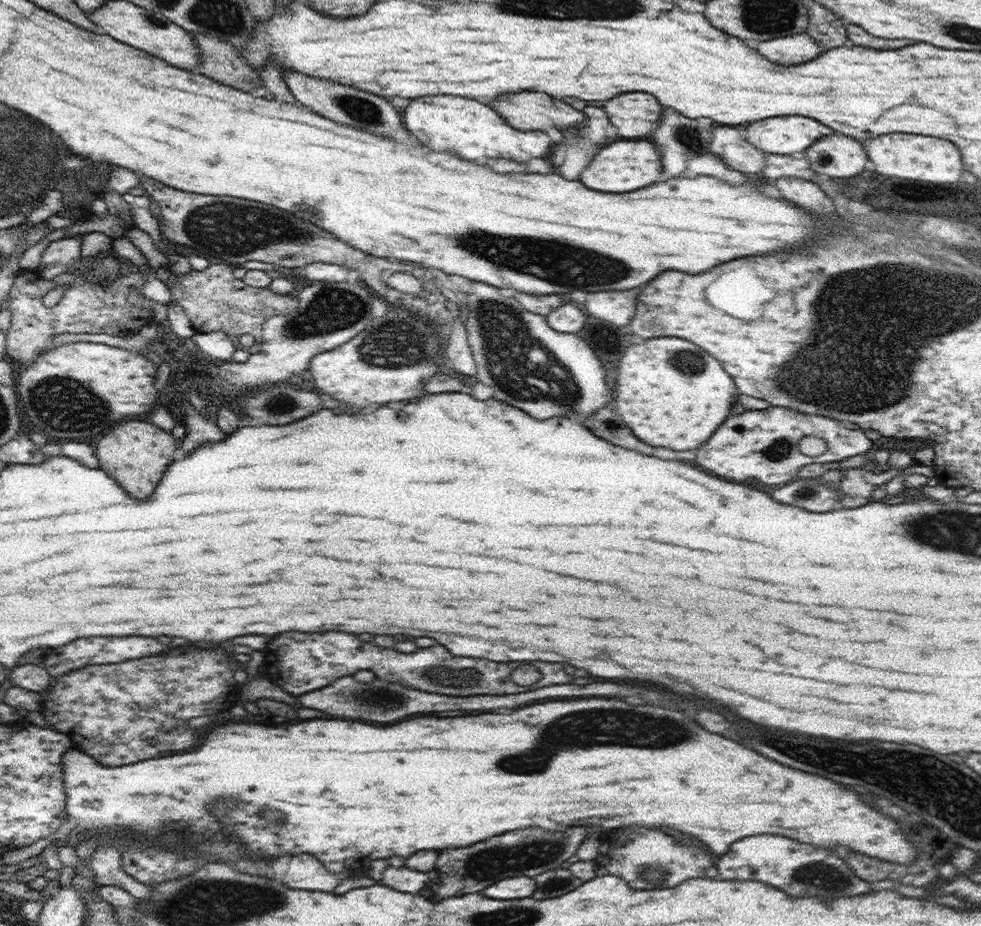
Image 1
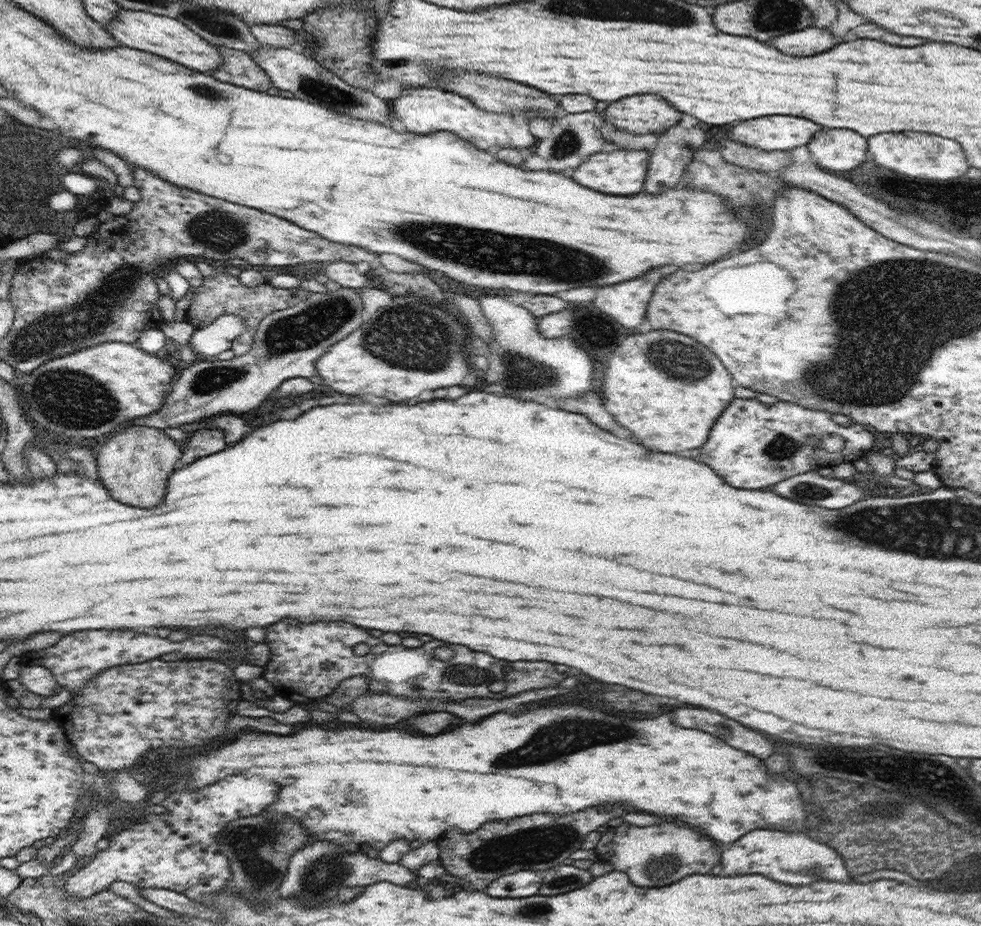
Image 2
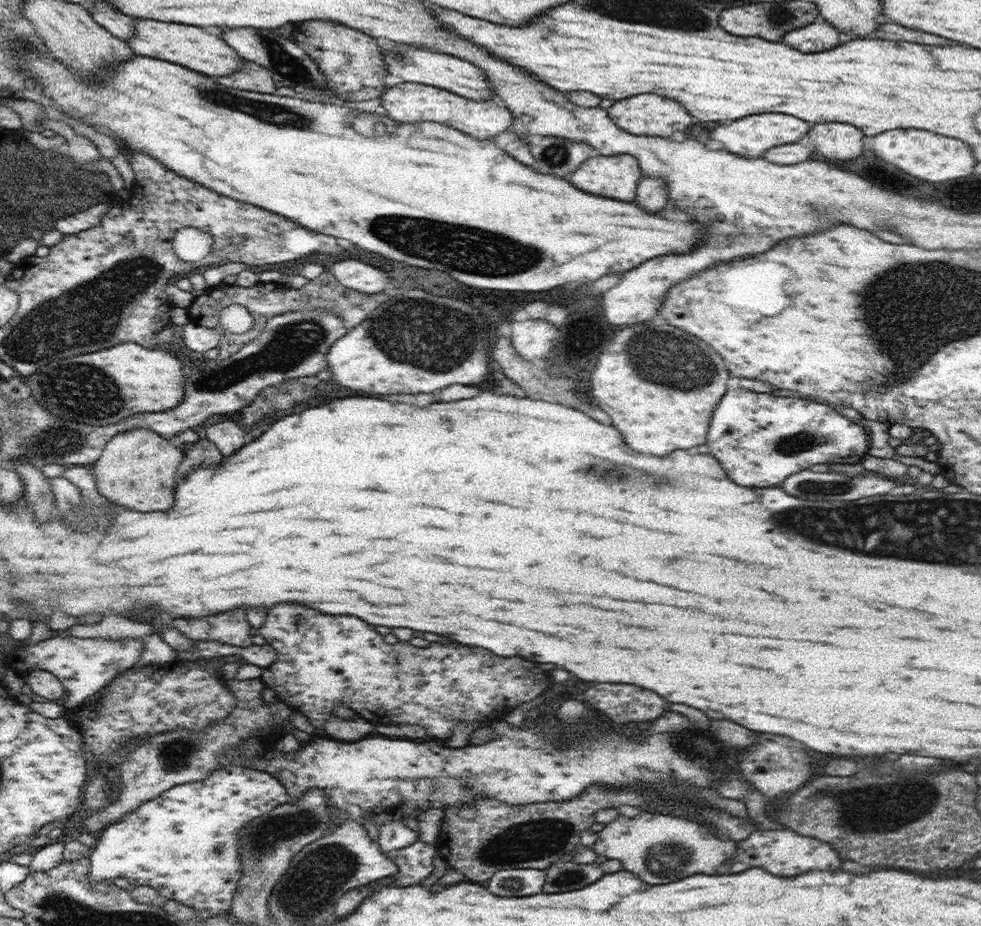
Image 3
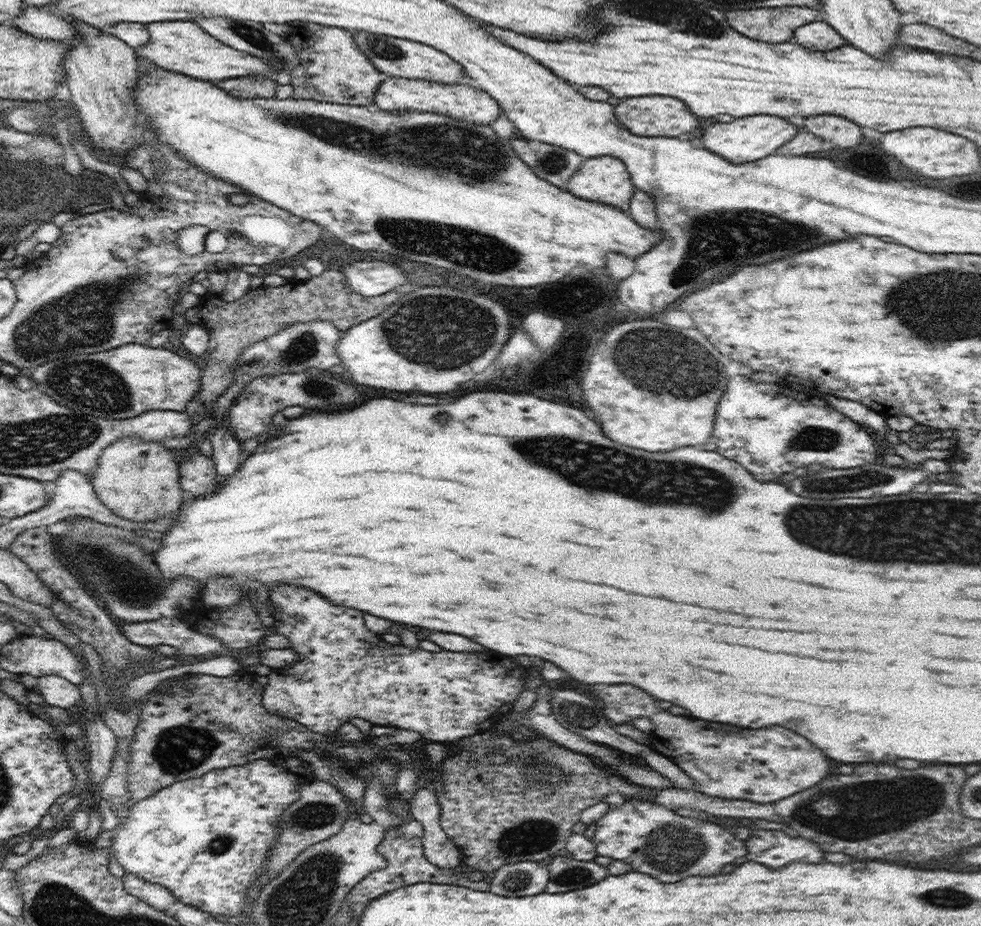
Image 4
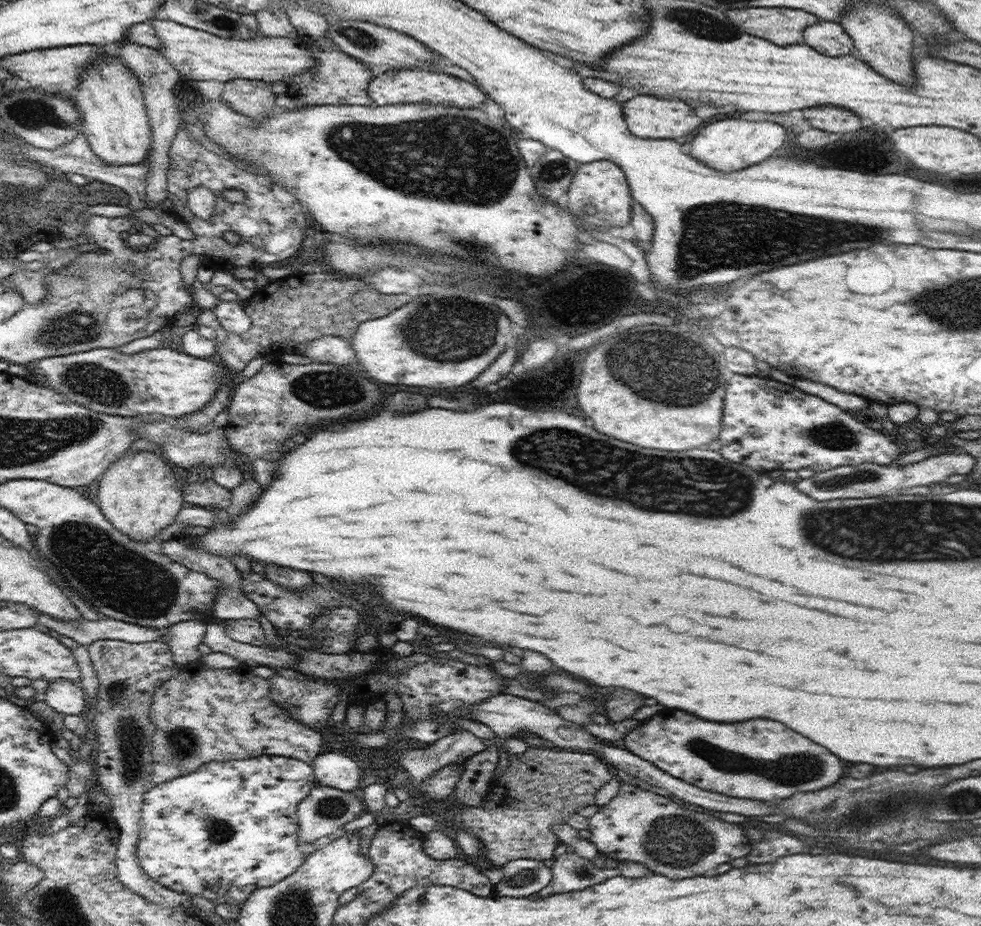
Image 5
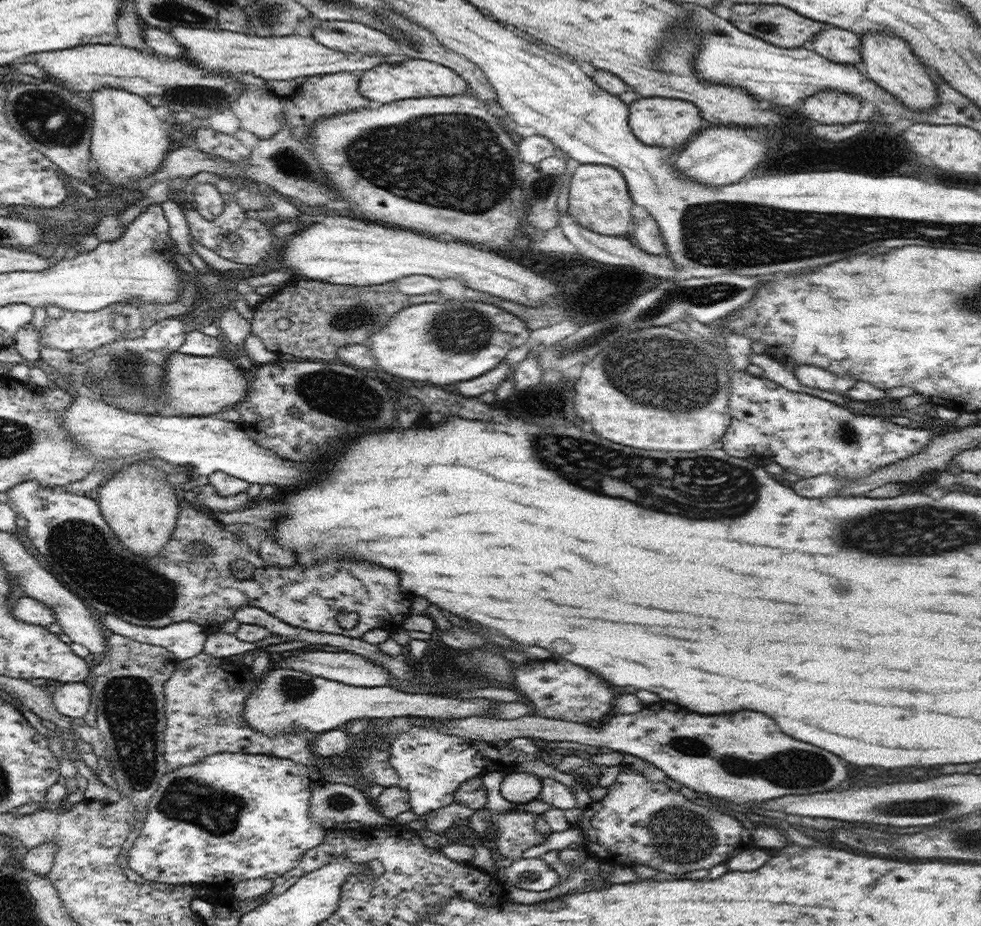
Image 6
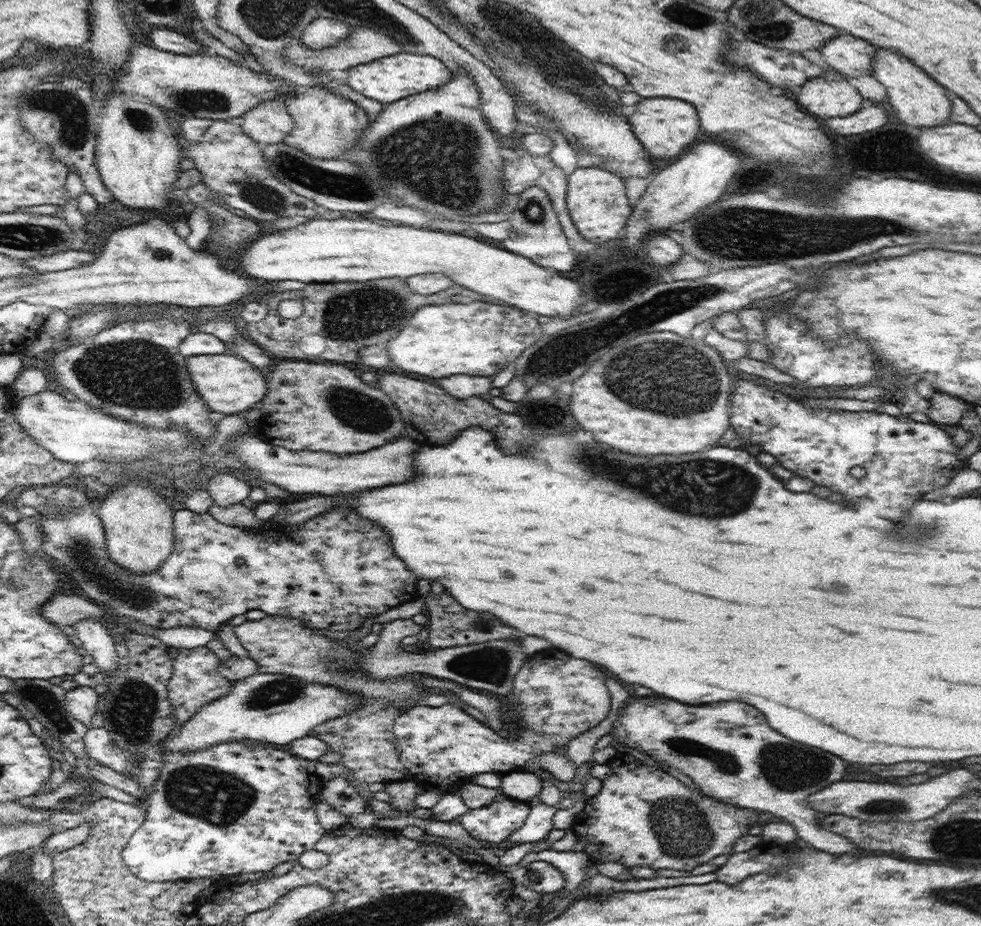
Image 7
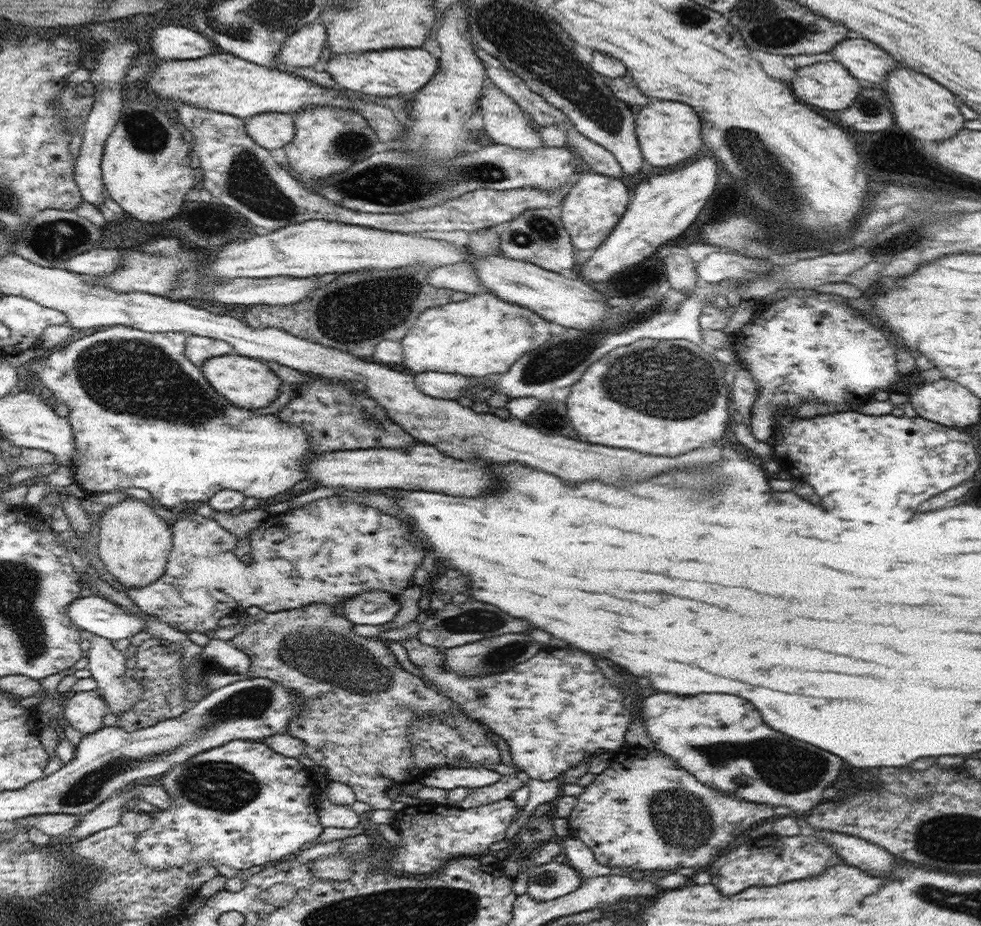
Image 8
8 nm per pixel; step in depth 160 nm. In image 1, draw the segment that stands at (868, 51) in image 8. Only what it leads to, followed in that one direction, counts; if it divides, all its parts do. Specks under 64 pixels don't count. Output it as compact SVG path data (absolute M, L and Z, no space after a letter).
M802 32L788 38L774 38L760 42L756 48L766 60L774 64L802 64L808 60L814 60L820 54L820 46L806 33Z

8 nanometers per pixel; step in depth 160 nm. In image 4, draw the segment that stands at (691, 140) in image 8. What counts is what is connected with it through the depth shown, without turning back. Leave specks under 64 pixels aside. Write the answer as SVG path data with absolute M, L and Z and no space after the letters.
M646 96L646 98L626 98L622 100L616 108L614 108L616 118L630 130L632 134L638 136L654 136L654 137L683 137L680 134L690 132L696 128L698 120L694 118L694 114L688 110L688 106L684 102L680 102L678 98L670 98L670 96Z

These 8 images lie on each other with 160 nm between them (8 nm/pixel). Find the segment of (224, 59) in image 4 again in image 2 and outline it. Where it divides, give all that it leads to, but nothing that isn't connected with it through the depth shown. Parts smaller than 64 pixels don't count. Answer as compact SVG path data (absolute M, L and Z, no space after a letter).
M121 8L113 21L107 26L107 30L116 42L120 42L124 46L164 56L168 60L180 62L180 64L201 73L212 74L222 64L222 55L218 46L208 44L206 40L202 40L198 34L190 30L184 22L170 18L170 16Z

